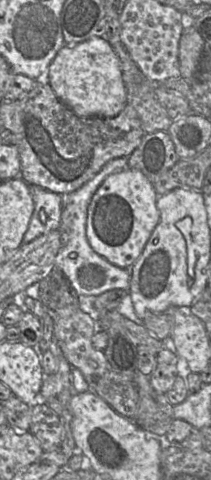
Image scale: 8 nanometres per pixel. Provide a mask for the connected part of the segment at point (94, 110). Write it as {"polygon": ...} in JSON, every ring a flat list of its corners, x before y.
{"polygon":[[94,37,75,46,64,45,44,76,58,99,79,117,113,118,127,105,120,60,104,37]]}

